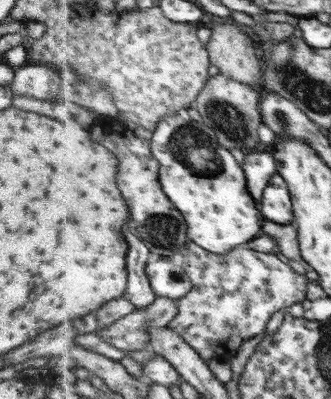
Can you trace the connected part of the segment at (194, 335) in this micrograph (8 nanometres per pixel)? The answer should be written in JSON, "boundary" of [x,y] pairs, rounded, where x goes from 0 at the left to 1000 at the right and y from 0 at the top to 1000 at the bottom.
{"boundary":[[[574,604],[550,637],[550,669],[586,717],[559,747],[538,752],[541,784],[508,820],[544,835],[622,905],[665,895],[692,905],[716,890],[716,880],[734,880],[740,852],[764,850],[776,835],[795,835],[807,825],[813,799],[837,779],[867,779],[927,744],[934,699],[879,674],[873,659],[855,659],[834,637],[795,634],[737,617],[710,622],[695,634],[644,634]]]}

